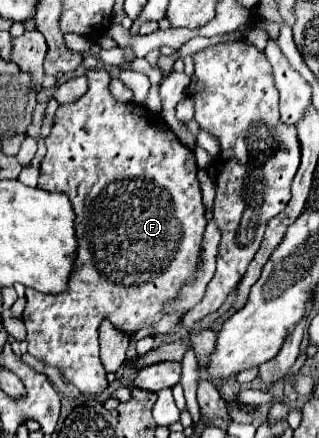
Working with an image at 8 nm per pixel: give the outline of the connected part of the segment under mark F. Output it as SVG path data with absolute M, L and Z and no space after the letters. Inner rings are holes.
M93 69L87 71L87 79L89 79L89 91L77 99L75 103L69 105L61 105L57 109L55 115L55 125L49 133L49 137L45 139L47 143L47 155L41 161L41 173L39 173L39 187L41 189L49 189L49 191L61 191L67 193L71 203L75 203L77 207L77 219L75 219L75 231L77 231L77 241L79 241L79 249L77 249L77 263L73 267L73 275L69 277L69 289L61 295L41 295L39 291L27 291L27 305L23 311L23 321L25 321L25 329L27 329L27 337L25 341L29 343L29 353L33 357L37 357L39 361L57 367L61 371L61 375L71 381L73 385L79 387L81 393L85 395L99 395L105 387L107 387L107 375L103 369L103 363L99 359L99 343L97 343L97 327L101 323L101 319L109 319L115 321L115 329L123 331L125 335L133 335L141 329L153 329L151 337L155 335L163 335L163 333L171 333L173 327L177 323L181 323L183 315L181 311L171 311L167 313L165 307L173 301L179 299L183 285L195 277L195 273L199 271L199 261L201 261L201 239L205 233L205 225L207 225L207 217L205 217L205 205L201 203L201 189L199 189L199 181L195 177L197 173L197 163L195 163L195 155L189 147L185 147L175 133L169 129L169 125L161 119L161 115L149 111L147 107L137 107L135 103L121 103L115 101L109 93L109 73L103 69Z

